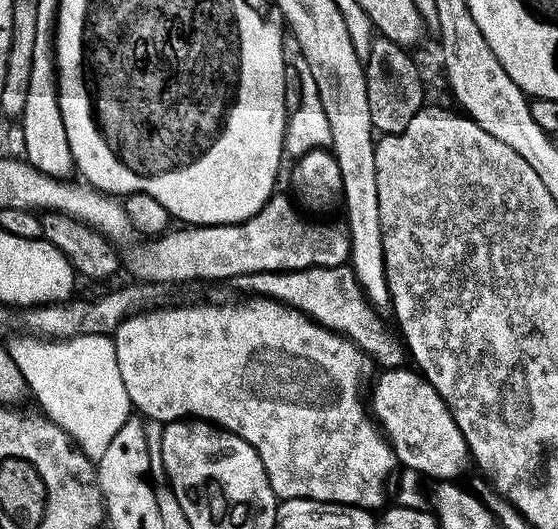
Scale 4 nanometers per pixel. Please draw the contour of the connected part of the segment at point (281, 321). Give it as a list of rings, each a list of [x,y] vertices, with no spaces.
[[[258,295],[249,299],[253,300],[239,300],[235,304],[173,304],[170,308],[155,306],[150,310],[135,312],[126,318],[116,332],[112,333],[112,338],[115,354],[119,358],[119,370],[123,374],[123,384],[127,386],[130,405],[136,411],[138,408],[137,412],[150,421],[168,422],[196,418],[207,420],[210,424],[223,425],[228,432],[236,432],[238,436],[251,442],[251,446],[255,446],[263,462],[263,470],[267,470],[271,490],[276,494],[278,501],[307,498],[322,500],[328,504],[353,504],[356,508],[380,509],[386,503],[385,483],[388,482],[389,475],[394,475],[393,466],[395,467],[398,461],[374,417],[367,411],[366,405],[365,408],[361,405],[361,378],[369,366],[368,353],[349,338],[306,316],[299,308],[290,308],[279,300],[270,300]]]

